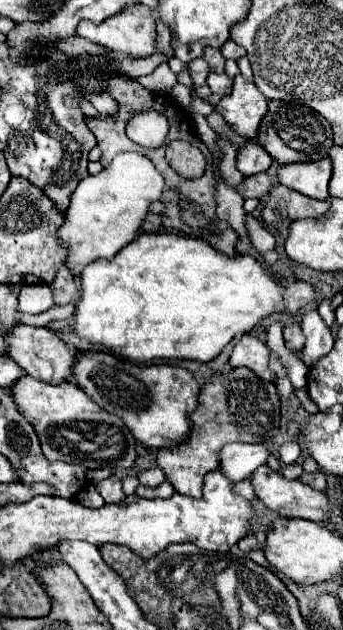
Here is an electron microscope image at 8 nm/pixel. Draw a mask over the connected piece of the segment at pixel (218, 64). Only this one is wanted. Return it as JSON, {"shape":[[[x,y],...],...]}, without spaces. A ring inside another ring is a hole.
{"shape":[[[206,48],[206,50],[204,50],[204,58],[206,58],[206,62],[210,64],[210,70],[212,70],[212,72],[224,72],[226,58],[220,54],[218,48]]]}

